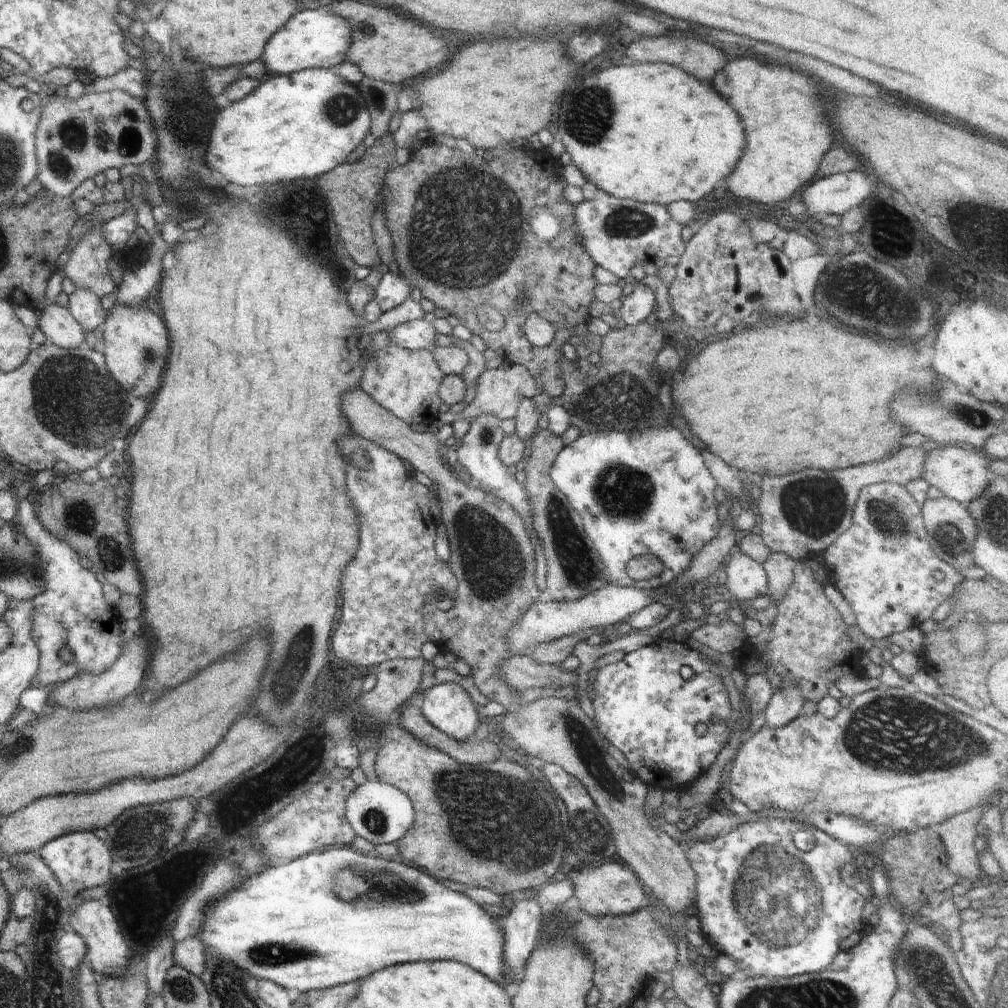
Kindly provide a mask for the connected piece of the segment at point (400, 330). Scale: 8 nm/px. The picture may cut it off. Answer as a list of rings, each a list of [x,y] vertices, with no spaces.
[[[424,319],[406,321],[388,330],[390,344],[408,350],[432,350],[436,334],[433,322]]]

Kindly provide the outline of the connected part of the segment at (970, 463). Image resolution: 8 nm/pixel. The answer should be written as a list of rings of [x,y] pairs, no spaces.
[[[939,445],[942,448],[934,448],[928,452],[930,456],[924,460],[922,477],[929,485],[935,486],[944,497],[954,499],[967,506],[972,500],[976,500],[990,484],[995,476],[989,469],[990,457],[980,448],[960,448],[956,445]]]

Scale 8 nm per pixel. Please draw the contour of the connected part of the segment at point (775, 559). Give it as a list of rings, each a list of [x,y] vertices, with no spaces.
[[[771,552],[770,556],[763,562],[768,580],[767,595],[772,599],[772,605],[778,606],[778,602],[788,592],[792,580],[794,580],[794,567],[797,561],[784,553]]]

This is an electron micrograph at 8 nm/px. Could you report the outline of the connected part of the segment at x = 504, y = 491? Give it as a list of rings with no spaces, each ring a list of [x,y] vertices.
[[[484,414],[476,417],[464,436],[457,443],[457,461],[464,466],[464,470],[472,476],[472,482],[483,491],[489,492],[496,498],[506,500],[506,504],[512,504],[512,508],[520,514],[521,518],[530,518],[530,506],[528,506],[528,493],[522,483],[518,471],[506,466],[499,457],[499,445],[505,432],[500,424],[502,419],[492,414]]]

